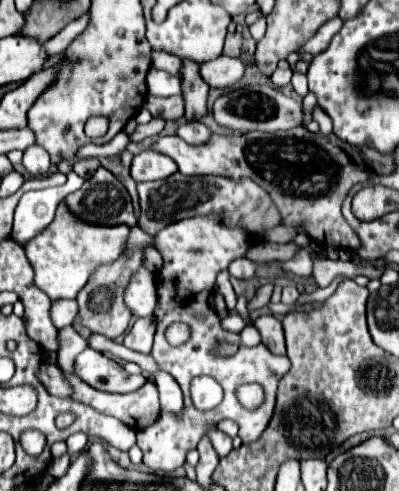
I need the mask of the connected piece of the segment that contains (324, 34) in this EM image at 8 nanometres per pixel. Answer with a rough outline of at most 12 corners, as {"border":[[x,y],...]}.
{"border":[[339,16],[325,22],[301,50],[323,52],[341,30]]}

